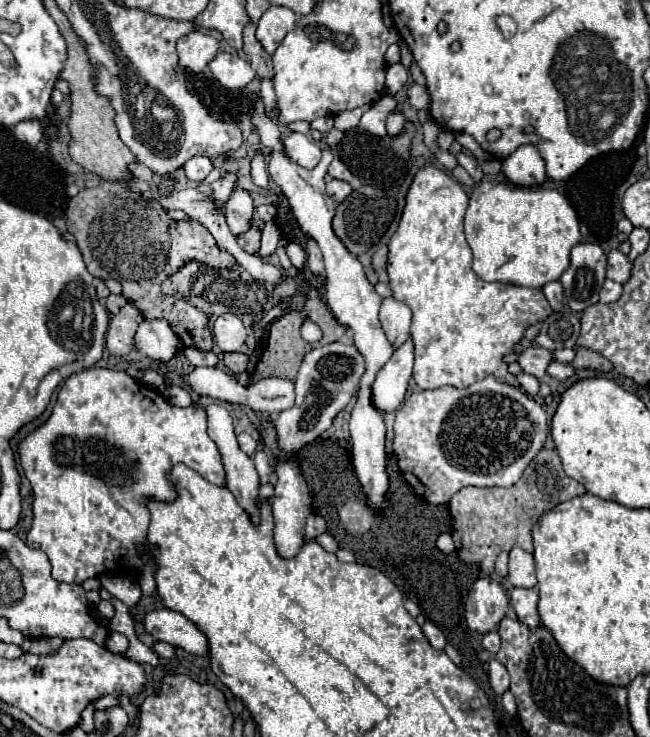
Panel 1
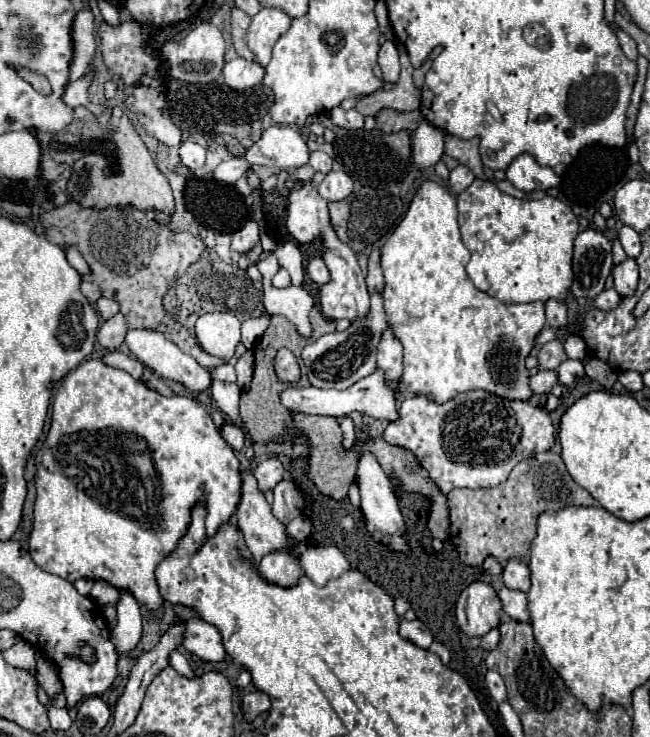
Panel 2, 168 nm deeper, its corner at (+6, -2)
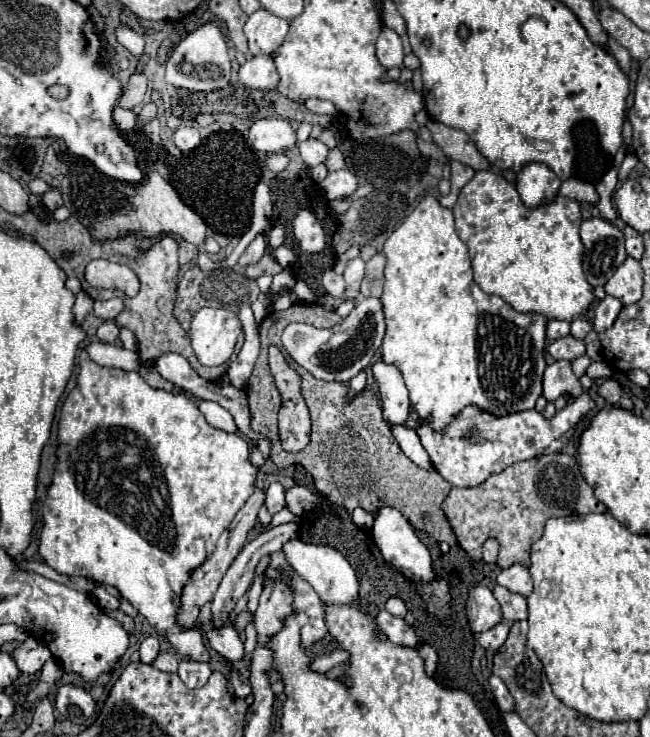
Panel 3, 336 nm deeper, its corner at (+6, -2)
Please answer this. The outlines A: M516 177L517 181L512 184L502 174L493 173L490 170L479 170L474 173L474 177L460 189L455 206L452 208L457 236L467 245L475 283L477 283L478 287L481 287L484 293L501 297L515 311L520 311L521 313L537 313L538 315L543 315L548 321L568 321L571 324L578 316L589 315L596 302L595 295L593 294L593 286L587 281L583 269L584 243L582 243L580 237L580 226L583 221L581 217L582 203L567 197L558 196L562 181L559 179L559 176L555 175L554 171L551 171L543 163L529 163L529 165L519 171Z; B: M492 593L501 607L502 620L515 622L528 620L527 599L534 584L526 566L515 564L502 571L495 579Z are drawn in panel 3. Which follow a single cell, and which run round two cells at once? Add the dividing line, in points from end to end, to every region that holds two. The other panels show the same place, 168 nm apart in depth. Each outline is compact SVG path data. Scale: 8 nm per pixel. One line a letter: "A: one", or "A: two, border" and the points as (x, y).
A: two, border (514, 183), (520, 199), (529, 208), (548, 204), (558, 196)
B: two, border (497, 584), (511, 591), (525, 598)

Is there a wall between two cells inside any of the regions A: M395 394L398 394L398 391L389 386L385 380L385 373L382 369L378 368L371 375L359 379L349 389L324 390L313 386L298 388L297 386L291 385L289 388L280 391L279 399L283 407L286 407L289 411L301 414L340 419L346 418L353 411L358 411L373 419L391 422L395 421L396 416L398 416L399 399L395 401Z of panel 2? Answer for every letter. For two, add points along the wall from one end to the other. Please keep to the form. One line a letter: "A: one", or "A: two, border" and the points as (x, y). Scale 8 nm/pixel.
A: one

